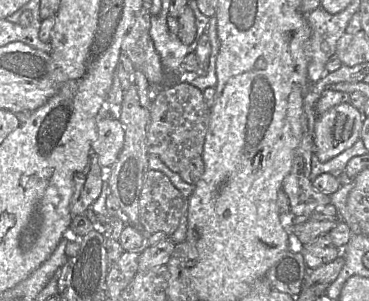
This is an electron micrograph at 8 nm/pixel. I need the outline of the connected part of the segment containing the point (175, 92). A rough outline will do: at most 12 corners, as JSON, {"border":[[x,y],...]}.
{"border":[[176,82],[151,105],[147,151],[179,173],[202,156],[211,108]]}

